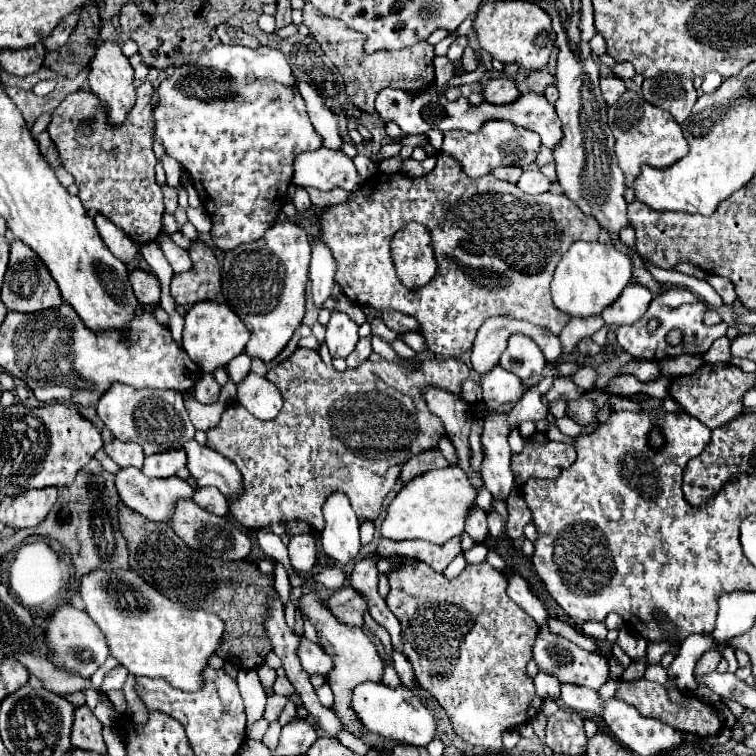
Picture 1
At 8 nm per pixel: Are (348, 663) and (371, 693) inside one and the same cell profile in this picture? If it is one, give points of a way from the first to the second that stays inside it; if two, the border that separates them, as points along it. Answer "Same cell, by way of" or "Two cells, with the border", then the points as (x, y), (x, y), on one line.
Two cells, with the border (366, 730), (363, 721), (351, 706), (354, 689), (363, 682), (384, 683)

